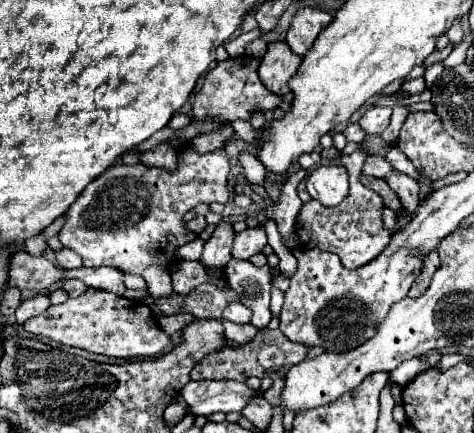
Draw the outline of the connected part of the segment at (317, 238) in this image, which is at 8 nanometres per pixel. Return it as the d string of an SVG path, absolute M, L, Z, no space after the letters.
M361 151L341 157L343 165L349 171L349 195L345 197L345 201L341 205L323 207L319 201L309 201L301 207L301 211L297 215L297 223L295 223L295 235L297 235L297 243L301 245L301 249L319 247L321 251L335 253L335 255L339 255L343 267L347 267L347 269L357 269L357 267L369 263L391 241L391 233L383 225L383 217L381 217L381 207L383 207L381 197L359 183L359 175L361 175L365 157L367 155Z

